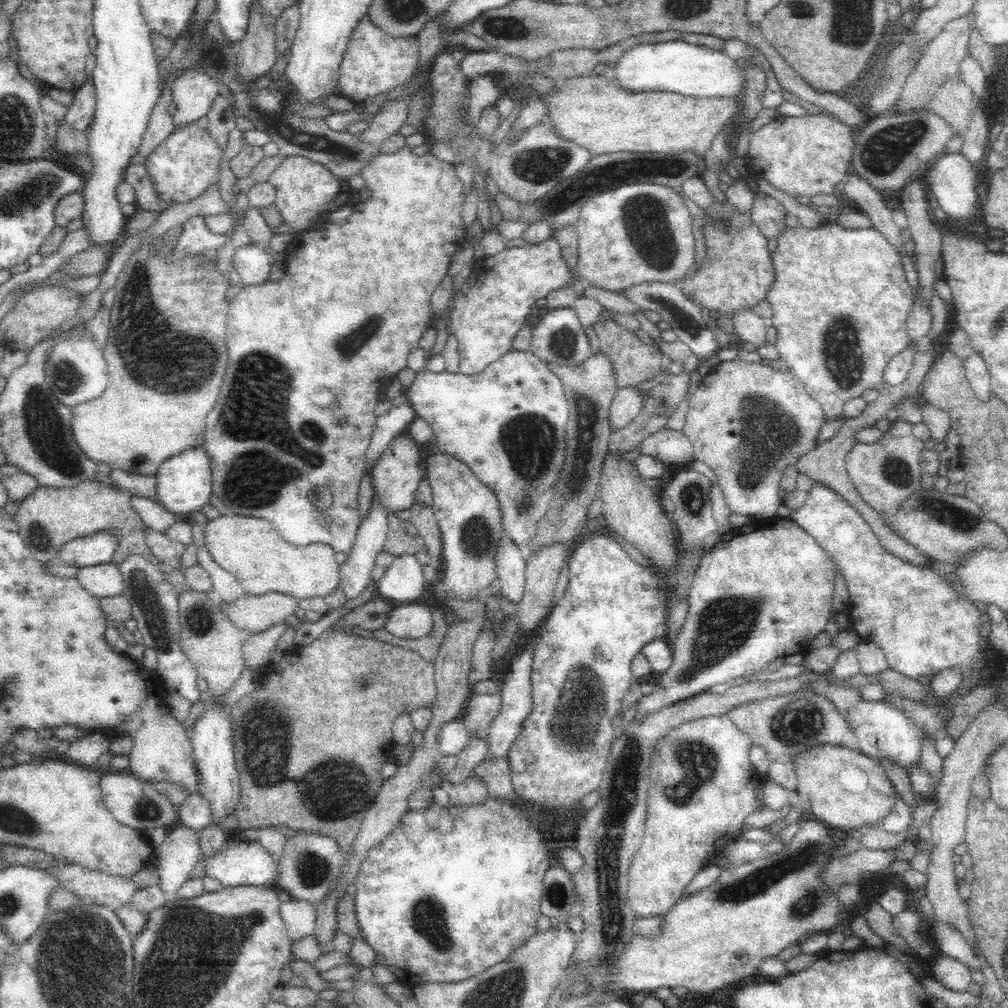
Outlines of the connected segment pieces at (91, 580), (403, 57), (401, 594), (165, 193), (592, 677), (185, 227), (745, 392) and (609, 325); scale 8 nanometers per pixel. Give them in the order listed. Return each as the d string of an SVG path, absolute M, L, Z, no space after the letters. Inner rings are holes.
M112 562L78 569L78 582L97 598L122 595L124 583L118 566Z
M368 13L362 18L355 31L351 35L350 41L348 42L348 47L344 56L342 63L340 64L340 78L338 78L338 84L336 84L336 92L340 96L347 97L354 103L361 104L368 98L368 96L376 96L384 92L400 86L400 84L405 84L411 77L416 68L418 68L418 56L420 49L420 42L417 36L409 38L392 38L384 31L382 31L378 26L372 24L370 19L368 19Z
M414 555L396 557L388 570L379 575L376 583L377 594L396 603L414 602L424 592L425 578L422 574L422 565Z
M196 124L174 126L174 133L154 152L144 166L151 177L154 191L161 199L172 199L172 204L191 201L201 195L212 183L218 183L220 159L223 151L210 137L208 130Z
M595 539L578 544L572 552L572 556L568 560L569 582L565 588L564 594L553 607L552 612L545 619L543 624L536 629L532 636L536 640L536 650L534 650L534 664L532 664L532 712L530 716L522 722L520 734L516 736L516 740L512 742L510 750L506 754L510 766L510 779L512 779L512 795L524 802L533 802L534 804L547 805L548 810L569 810L574 812L575 818L578 815L578 806L581 800L589 792L596 790L600 786L602 773L606 768L608 756L610 756L614 727L612 727L612 718L616 718L620 712L620 706L624 695L630 690L630 686L636 681L630 668L632 658L640 653L640 650L656 638L665 638L667 630L667 608L665 600L662 596L660 583L657 575L652 575L649 569L642 564L633 552L626 552L620 544L605 541L605 539Z
M195 214L188 217L182 225L182 234L178 237L170 254L166 254L166 261L175 261L186 255L195 255L206 250L217 250L222 243L231 239L233 232L224 234L210 232L204 215Z
M736 358L728 362L718 363L704 378L702 378L698 388L696 388L695 392L688 400L688 411L685 416L685 425L682 431L692 443L694 458L696 460L701 460L704 464L708 465L708 467L714 469L714 473L716 473L716 477L718 478L717 484L724 494L724 499L730 511L732 513L734 512L734 514L740 514L754 519L755 517L766 518L776 515L777 509L782 505L782 500L780 498L782 493L780 481L783 477L784 469L787 466L795 465L801 456L810 452L810 450L816 446L814 441L825 422L826 420L822 407L789 372L780 372L760 363L742 361Z
M612 320L596 321L593 327L599 338L601 353L608 357L614 369L617 388L635 387L661 373L662 353L656 349L654 344L649 343L641 333L628 331Z

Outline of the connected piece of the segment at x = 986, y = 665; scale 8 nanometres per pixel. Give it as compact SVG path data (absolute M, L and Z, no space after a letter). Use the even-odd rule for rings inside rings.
M814 481L804 505L791 511L789 519L812 536L816 545L828 555L835 570L844 576L850 594L849 607L853 630L858 632L862 641L870 640L882 649L888 668L917 679L920 676L933 677L940 670L957 666L961 669L963 677L966 677L975 662L981 661L979 676L984 670L988 670L992 678L1000 675L1005 659L997 654L991 645L980 646L979 638L983 622L982 613L977 610L976 604L959 598L947 581L930 566L920 568L884 551L878 536L864 518L832 488Z

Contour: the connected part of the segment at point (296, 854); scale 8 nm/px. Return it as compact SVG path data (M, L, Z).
M295 831L287 837L284 852L277 866L274 886L285 890L294 900L318 904L329 891L328 887L341 873L345 854L340 852L338 842L329 836L314 832Z

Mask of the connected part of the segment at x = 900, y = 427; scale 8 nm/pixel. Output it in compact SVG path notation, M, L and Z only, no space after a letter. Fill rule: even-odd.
M896 419L890 425L880 440L872 444L856 443L845 456L846 470L856 491L881 516L898 512L900 504L922 488L920 455L924 441L913 435L912 425L906 419Z

